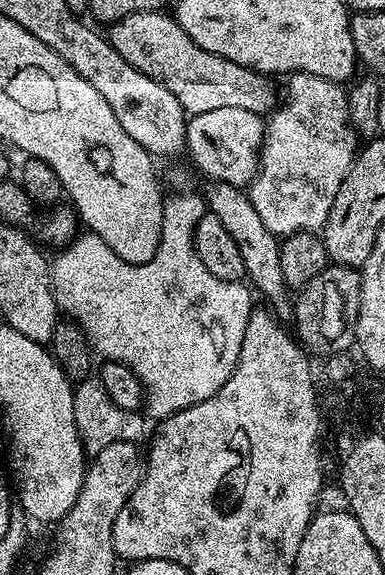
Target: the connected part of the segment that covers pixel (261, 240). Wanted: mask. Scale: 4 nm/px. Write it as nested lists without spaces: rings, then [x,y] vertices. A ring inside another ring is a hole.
[[[213,181],[210,186],[209,193],[207,192],[208,212],[214,213],[223,223],[223,227],[227,227],[231,239],[235,239],[235,243],[239,243],[239,255],[243,255],[243,267],[247,274],[248,284],[258,294],[261,292],[269,300],[268,308],[278,318],[292,318],[291,289],[283,279],[283,267],[279,263],[281,249],[278,238],[274,237],[271,231],[267,231],[263,219],[259,219],[259,211],[255,211],[248,192],[244,188],[229,185],[225,181]]]

